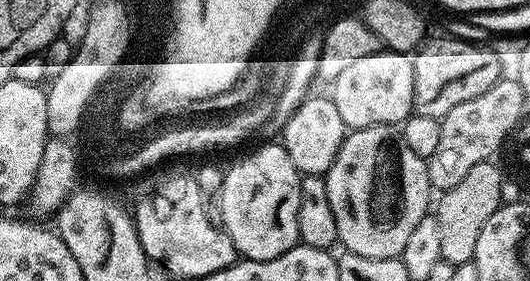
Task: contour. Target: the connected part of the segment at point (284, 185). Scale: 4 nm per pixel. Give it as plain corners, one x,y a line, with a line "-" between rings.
260,143
249,148
232,166
224,169
224,182
219,191
222,195
220,219
222,228
234,243
237,254
250,261
278,259
286,251
290,251
300,241
298,215
302,200
302,174
294,167
290,155
280,143

